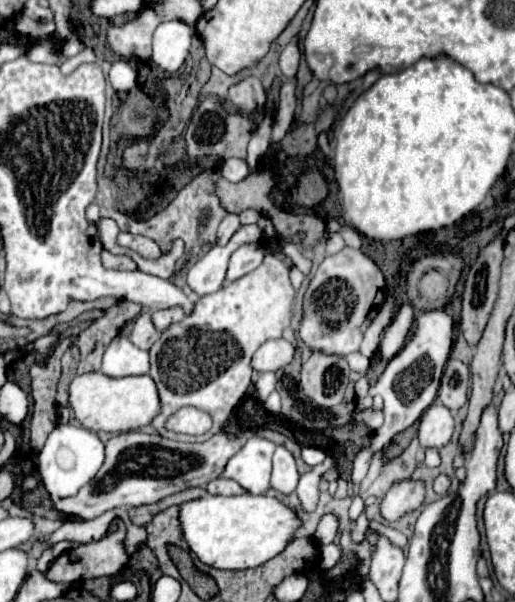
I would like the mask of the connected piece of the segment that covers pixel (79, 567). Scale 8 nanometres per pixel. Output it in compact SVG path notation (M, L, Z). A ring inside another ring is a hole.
M115 519L115 523L117 523L115 533L105 535L97 543L79 545L75 549L61 553L53 561L53 565L49 567L45 577L49 581L55 581L55 583L77 583L77 581L87 581L87 579L95 579L95 577L109 577L109 575L119 573L127 565L129 555L125 555L125 543L123 543L125 541L125 523L121 519Z

